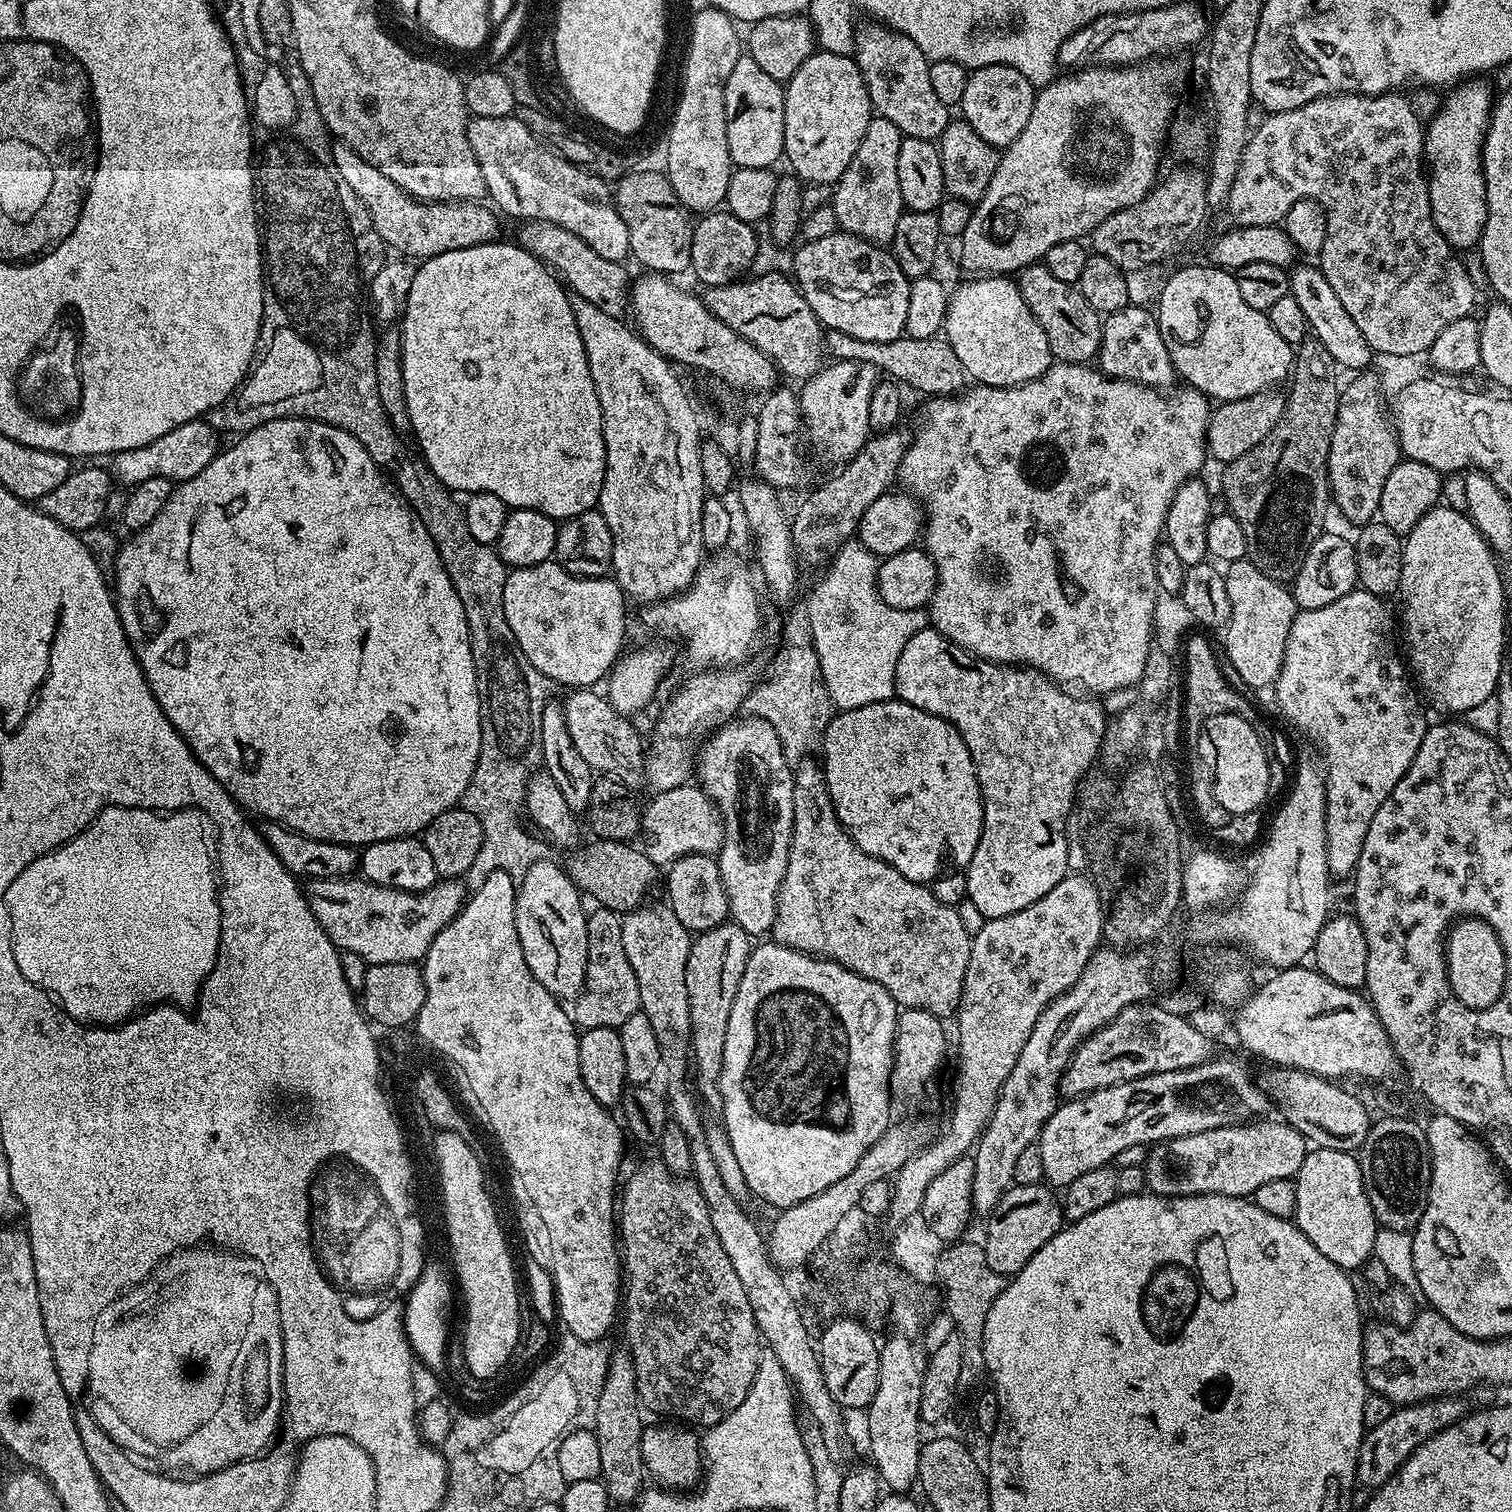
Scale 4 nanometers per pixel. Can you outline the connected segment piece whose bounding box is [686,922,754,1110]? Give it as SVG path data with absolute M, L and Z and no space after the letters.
M725 922L699 933L690 946L686 962L686 994L690 998L690 1022L692 1023L691 1063L694 1065L694 1084L700 1087L699 1095L714 1110L720 1108L720 1075L722 1053L726 1050L726 1026L730 1022L730 1010L734 1010L734 998L746 970L748 955L754 947L746 930L735 922Z

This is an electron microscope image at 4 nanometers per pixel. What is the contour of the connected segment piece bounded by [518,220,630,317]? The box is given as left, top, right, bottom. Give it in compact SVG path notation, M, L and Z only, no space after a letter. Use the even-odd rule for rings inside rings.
M530 220L519 225L520 237L518 243L530 255L536 256L548 265L549 269L575 295L586 298L586 302L594 302L598 310L606 310L606 314L623 317L630 304L630 275L621 261L602 258L578 234L570 234L570 230L562 230L562 226L554 226L550 222Z

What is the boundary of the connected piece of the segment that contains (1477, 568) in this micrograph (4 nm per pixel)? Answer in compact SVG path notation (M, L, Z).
M1444 507L1433 508L1427 516L1421 518L1418 526L1414 526L1414 530L1406 533L1406 539L1403 541L1404 557L1402 558L1402 578L1398 596L1399 599L1404 599L1404 644L1408 647L1406 660L1419 691L1423 693L1426 700L1426 695L1428 695L1429 705L1432 703L1434 707L1441 708L1444 712L1467 714L1471 708L1478 706L1478 702L1493 699L1496 694L1496 683L1502 671L1500 663L1504 660L1504 584L1500 581L1499 570L1496 569L1497 557L1488 547L1488 541L1485 540L1484 535L1476 530L1475 524L1468 519L1467 515L1460 514L1457 520L1452 520L1451 510Z

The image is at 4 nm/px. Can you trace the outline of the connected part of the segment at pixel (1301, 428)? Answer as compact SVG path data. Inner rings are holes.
M1307 338L1298 345L1294 352L1294 363L1290 373L1290 385L1292 384L1292 389L1287 389L1282 418L1278 418L1274 430L1270 430L1270 434L1266 434L1266 438L1262 438L1262 442L1258 442L1258 446L1254 446L1254 450L1242 454L1242 458L1232 460L1229 464L1223 465L1222 471L1224 473L1220 476L1220 488L1224 491L1225 502L1228 503L1225 504L1227 511L1231 512L1234 518L1238 518L1238 522L1242 526L1242 534L1246 534L1246 546L1248 547L1247 559L1251 560L1254 566L1258 566L1258 570L1262 570L1262 574L1266 574L1270 578L1281 582L1291 581L1295 577L1296 570L1300 567L1300 561L1308 553L1309 546L1320 537L1326 528L1326 525L1324 525L1324 515L1327 514L1328 508L1330 509L1328 451L1330 450L1330 438L1334 434L1338 406L1342 399L1338 388L1336 392L1336 380L1332 377L1332 370L1334 371L1332 363L1330 354L1327 353L1325 346L1318 339Z

